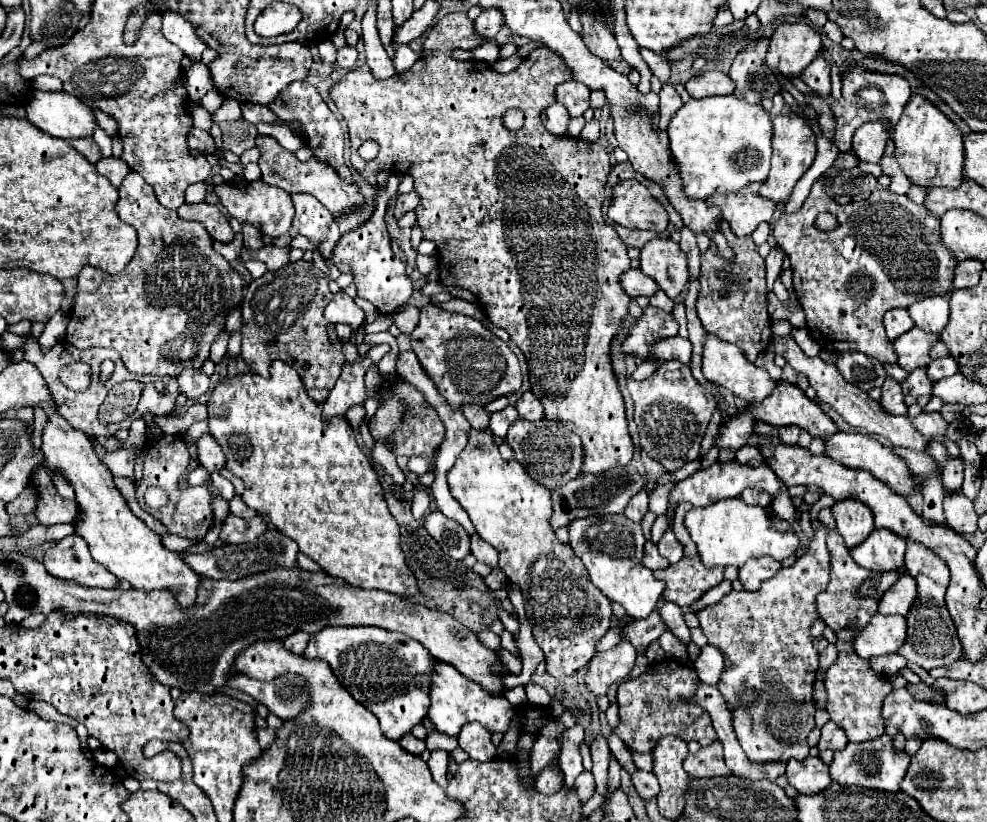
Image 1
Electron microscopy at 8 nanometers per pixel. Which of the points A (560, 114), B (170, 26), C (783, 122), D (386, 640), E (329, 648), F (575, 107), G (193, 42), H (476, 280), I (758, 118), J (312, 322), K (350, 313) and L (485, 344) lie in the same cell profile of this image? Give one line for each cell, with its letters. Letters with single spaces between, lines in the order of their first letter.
A
B G
C
D E
F
H
I
J
K
L

